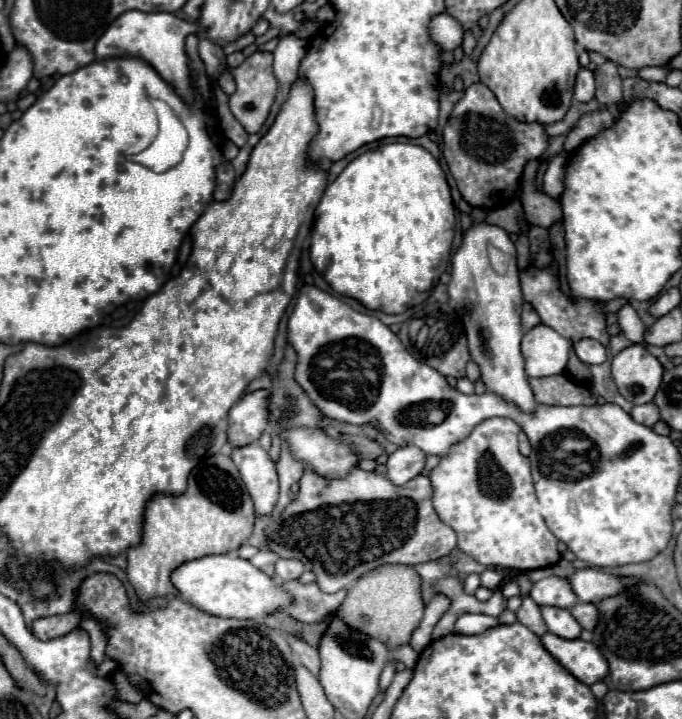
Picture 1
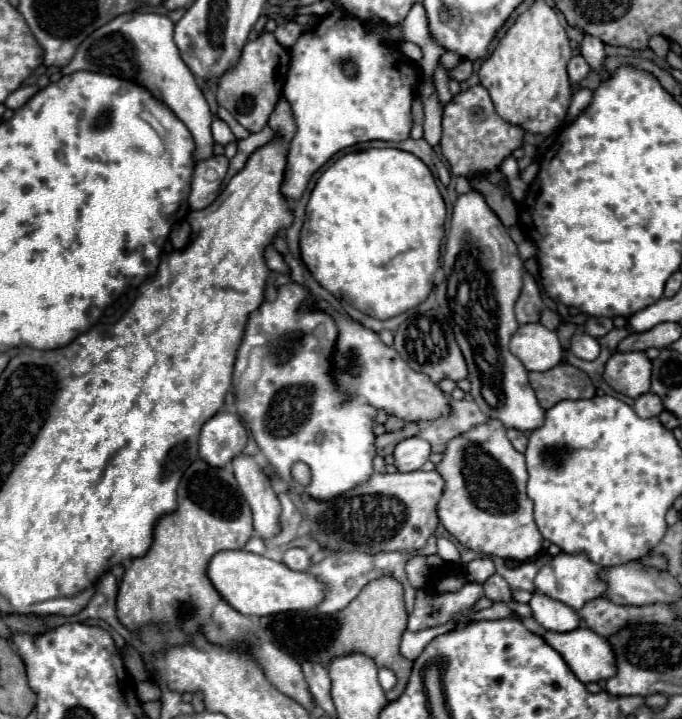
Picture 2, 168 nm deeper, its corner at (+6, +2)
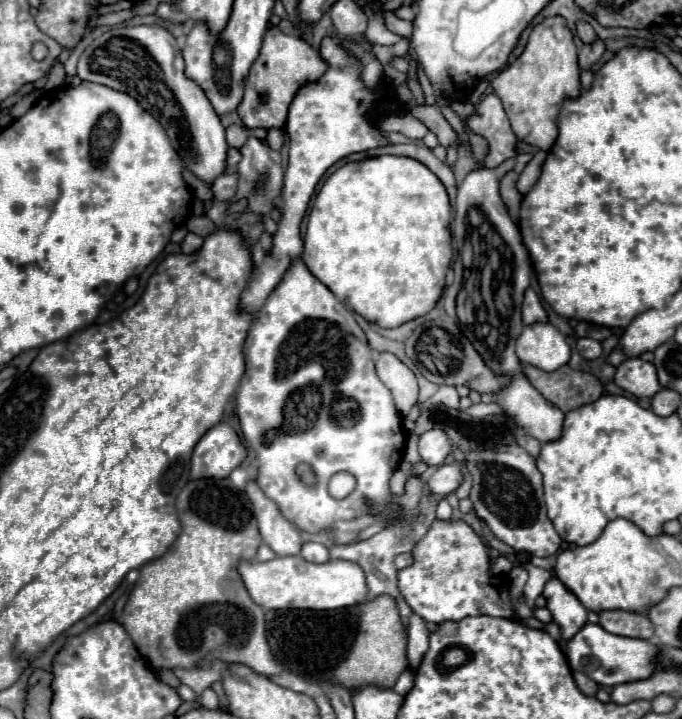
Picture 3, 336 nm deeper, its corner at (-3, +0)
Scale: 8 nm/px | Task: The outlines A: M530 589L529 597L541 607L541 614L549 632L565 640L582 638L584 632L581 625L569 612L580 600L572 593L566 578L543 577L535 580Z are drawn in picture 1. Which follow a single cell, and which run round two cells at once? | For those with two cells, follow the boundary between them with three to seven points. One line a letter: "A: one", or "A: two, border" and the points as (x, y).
A: two, border (541, 607), (550, 605), (568, 609)

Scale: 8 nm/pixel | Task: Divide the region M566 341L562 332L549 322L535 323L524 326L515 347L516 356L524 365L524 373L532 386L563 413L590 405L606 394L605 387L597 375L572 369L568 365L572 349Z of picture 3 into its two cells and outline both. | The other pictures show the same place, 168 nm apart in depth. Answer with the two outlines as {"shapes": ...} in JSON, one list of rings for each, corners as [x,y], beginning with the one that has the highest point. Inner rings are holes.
{"shapes":[[[[549,322],[525,325],[516,341],[516,356],[522,365],[555,372],[571,359],[572,349],[566,341],[562,332]]],[[[524,365],[524,373],[538,393],[563,413],[590,405],[606,394],[597,375],[572,369],[569,365],[564,365],[555,372]]]]}

